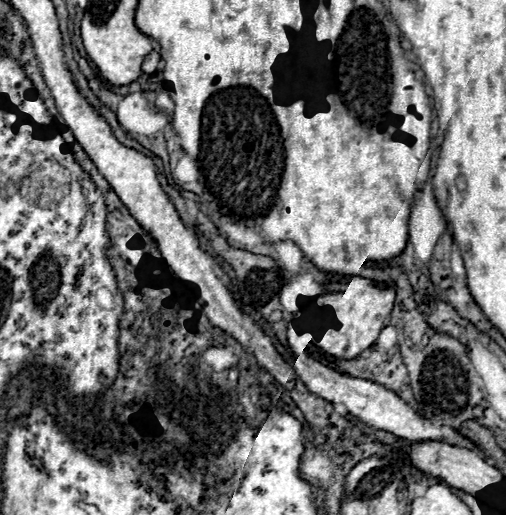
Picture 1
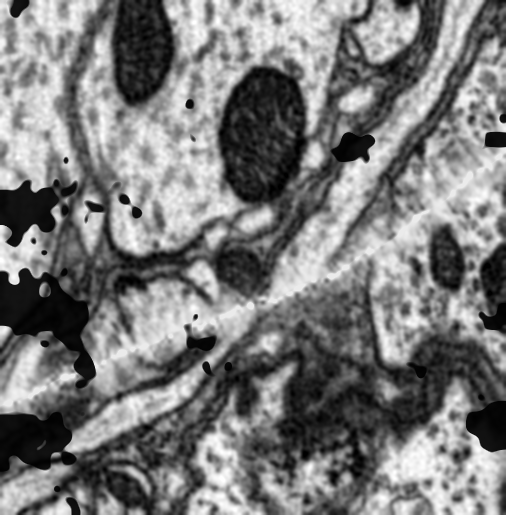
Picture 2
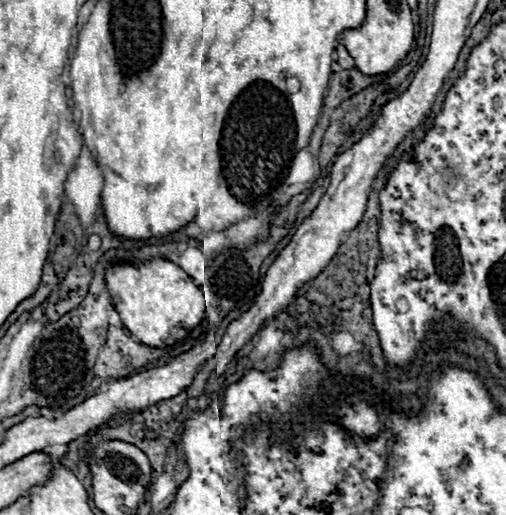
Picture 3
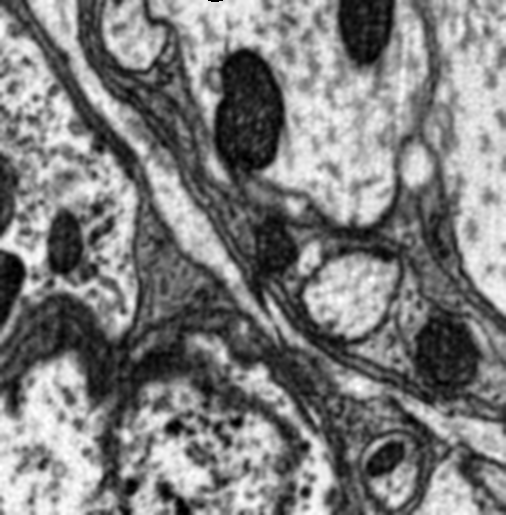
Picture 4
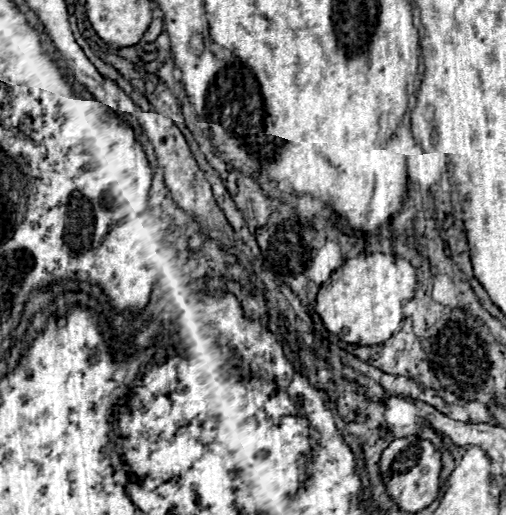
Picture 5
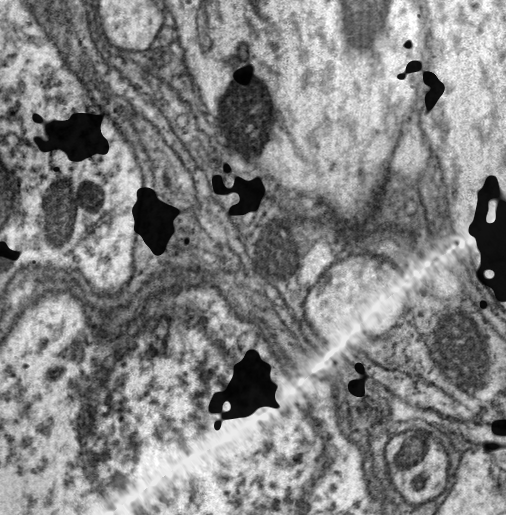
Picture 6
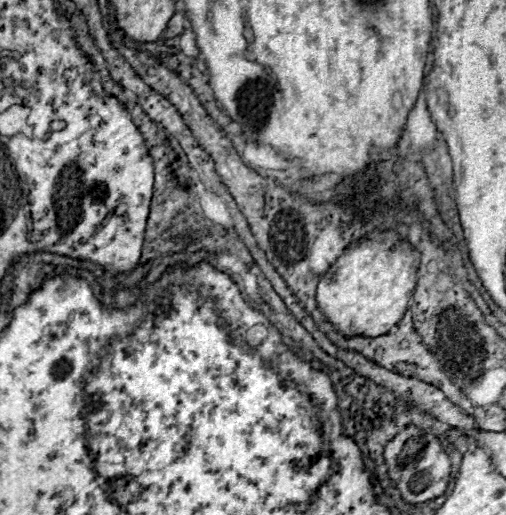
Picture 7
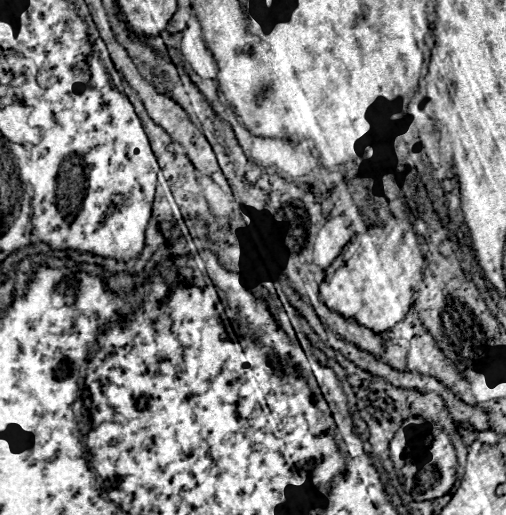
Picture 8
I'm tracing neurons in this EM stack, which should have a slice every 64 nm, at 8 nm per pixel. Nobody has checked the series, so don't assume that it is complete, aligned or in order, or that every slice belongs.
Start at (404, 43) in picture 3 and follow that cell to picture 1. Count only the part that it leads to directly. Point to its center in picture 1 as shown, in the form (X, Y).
(110, 35)

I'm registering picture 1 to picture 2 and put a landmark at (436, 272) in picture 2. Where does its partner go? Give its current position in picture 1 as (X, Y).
(59, 278)

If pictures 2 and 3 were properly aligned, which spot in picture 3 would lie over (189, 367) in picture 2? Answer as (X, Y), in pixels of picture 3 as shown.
(194, 352)

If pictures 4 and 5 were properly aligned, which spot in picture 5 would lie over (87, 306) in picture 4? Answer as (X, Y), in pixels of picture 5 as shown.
(99, 298)

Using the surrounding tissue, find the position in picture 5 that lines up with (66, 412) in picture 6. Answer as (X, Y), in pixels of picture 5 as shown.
(88, 413)

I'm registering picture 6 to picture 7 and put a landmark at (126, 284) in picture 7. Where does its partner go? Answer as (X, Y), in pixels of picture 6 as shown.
(119, 289)

